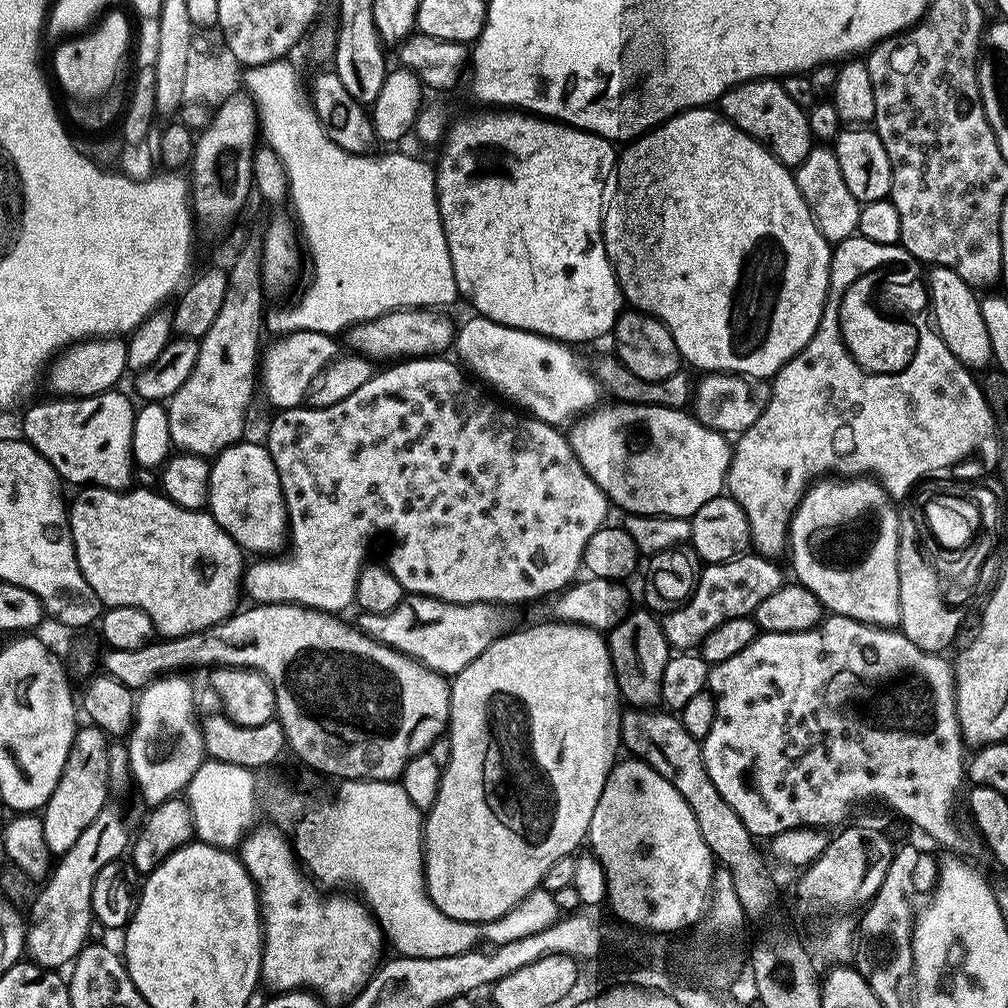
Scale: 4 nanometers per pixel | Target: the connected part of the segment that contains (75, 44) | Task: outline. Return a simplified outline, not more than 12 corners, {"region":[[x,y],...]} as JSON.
{"region":[[113,10],[54,54],[76,102],[108,92],[132,28]]}

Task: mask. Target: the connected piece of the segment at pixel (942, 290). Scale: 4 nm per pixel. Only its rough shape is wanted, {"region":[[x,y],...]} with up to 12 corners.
{"region":[[949,268],[927,273],[930,316],[965,368],[993,363],[981,297]]}

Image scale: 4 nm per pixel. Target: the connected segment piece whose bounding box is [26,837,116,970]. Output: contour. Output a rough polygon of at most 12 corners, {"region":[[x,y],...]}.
{"region":[[116,843],[59,857],[26,928],[31,963],[60,970],[86,946],[94,878]]}

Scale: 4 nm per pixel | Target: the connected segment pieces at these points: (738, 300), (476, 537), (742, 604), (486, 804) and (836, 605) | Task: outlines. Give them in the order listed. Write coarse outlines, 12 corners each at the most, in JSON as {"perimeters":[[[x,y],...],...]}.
{"perimeters":[[[712,106],[619,153],[625,301],[705,373],[814,338],[832,248]],[[448,358],[275,413],[292,556],[256,604],[509,606],[608,497]],[[771,559],[709,564],[663,617],[669,645],[696,650],[782,586]],[[605,633],[451,681],[428,896],[489,924],[585,843],[622,748]],[[868,480],[792,516],[795,579],[835,615],[900,623],[900,516]]]}

